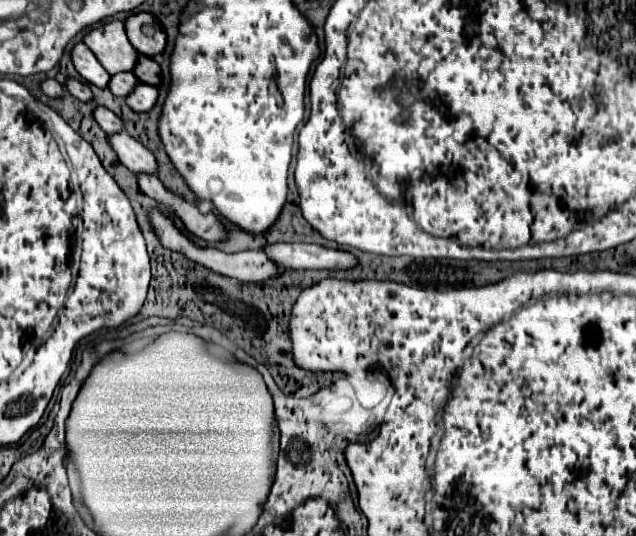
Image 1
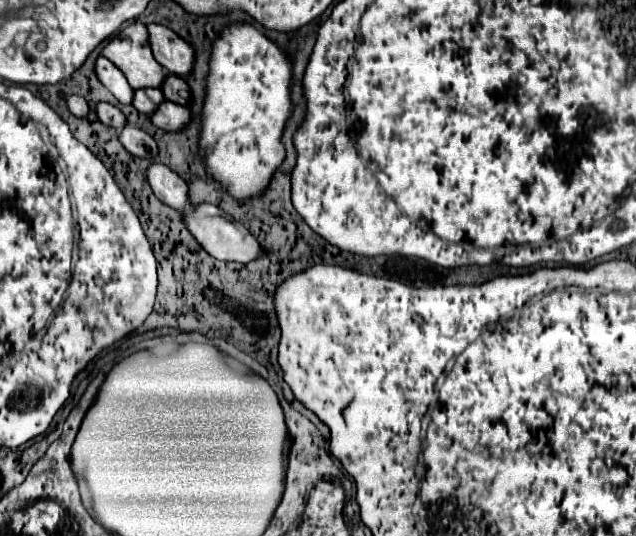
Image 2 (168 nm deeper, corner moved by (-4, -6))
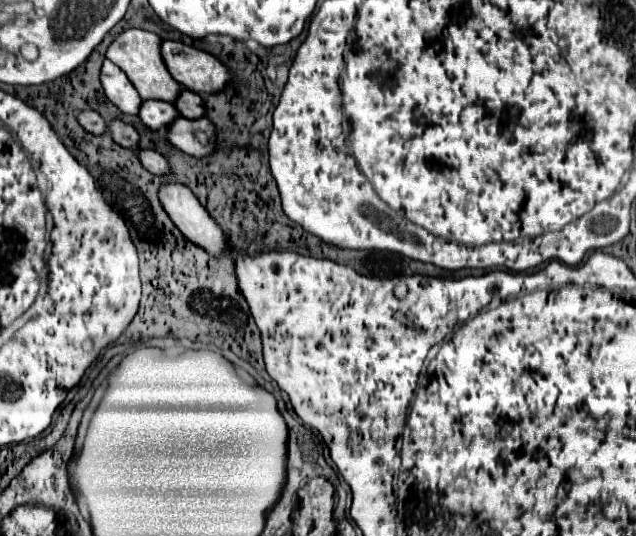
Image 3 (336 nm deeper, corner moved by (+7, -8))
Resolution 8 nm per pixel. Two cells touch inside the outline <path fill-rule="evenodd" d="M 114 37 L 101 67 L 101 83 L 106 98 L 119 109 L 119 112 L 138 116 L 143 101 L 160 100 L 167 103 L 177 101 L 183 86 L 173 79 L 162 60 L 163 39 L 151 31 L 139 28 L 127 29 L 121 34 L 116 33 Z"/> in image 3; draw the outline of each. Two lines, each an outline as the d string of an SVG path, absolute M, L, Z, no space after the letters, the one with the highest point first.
M139 28L127 29L121 34L116 33L114 37L105 58L118 65L126 73L143 101L160 100L167 103L177 101L177 96L181 93L183 86L173 79L167 65L162 60L161 43L163 39L151 31Z
M105 58L101 68L102 91L106 94L106 98L119 109L119 112L138 116L143 99L126 73L108 58Z

